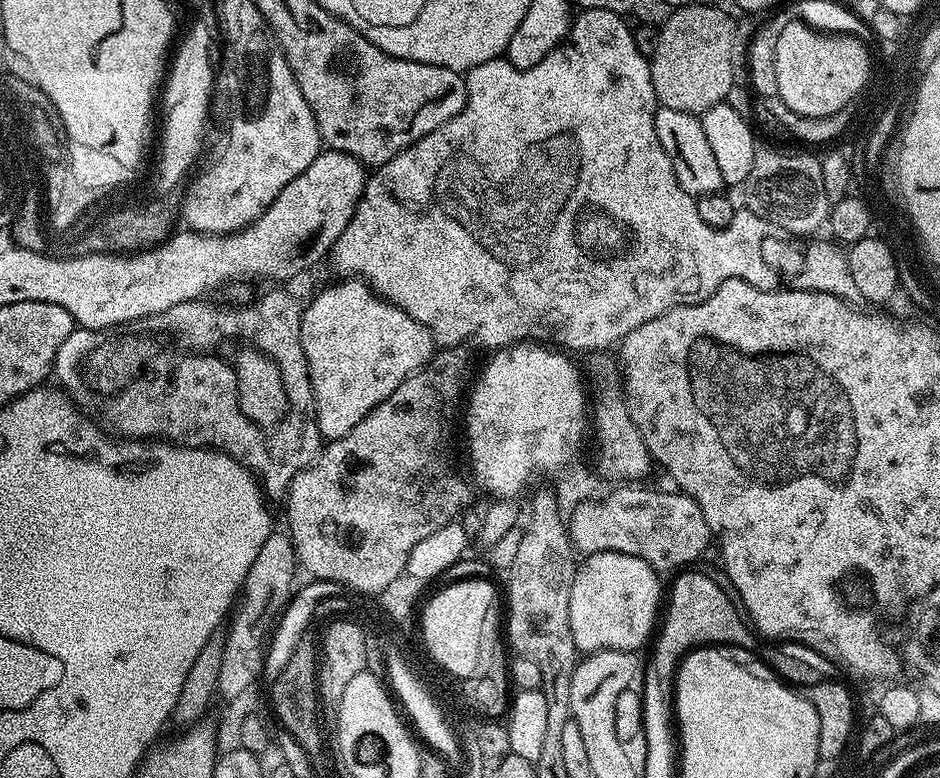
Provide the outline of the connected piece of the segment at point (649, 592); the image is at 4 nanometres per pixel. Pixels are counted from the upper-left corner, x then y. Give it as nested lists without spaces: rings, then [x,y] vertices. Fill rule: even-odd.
[[[594,552],[585,555],[579,561],[574,586],[570,590],[570,631],[574,633],[577,653],[591,654],[606,650],[636,652],[644,643],[647,645],[657,627],[658,609],[662,604],[659,579],[661,580],[661,577],[655,568],[642,558],[634,558],[630,554]]]

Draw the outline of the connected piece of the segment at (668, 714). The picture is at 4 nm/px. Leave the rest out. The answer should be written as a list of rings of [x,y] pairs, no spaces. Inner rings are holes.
[[[684,570],[675,577],[677,580],[672,584],[672,593],[669,596],[667,593],[666,596],[662,623],[651,645],[652,657],[647,657],[646,660],[644,673],[644,681],[648,684],[646,720],[674,720],[676,674],[681,660],[689,652],[705,646],[725,646],[724,644],[729,644],[732,648],[752,648],[756,640],[758,641],[757,633],[742,619],[741,609],[730,595],[729,589],[723,583],[720,585],[718,581],[711,580],[704,572],[692,571],[696,570]]]

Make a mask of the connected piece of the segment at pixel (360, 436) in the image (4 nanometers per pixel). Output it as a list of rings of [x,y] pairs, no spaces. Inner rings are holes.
[[[461,346],[437,351],[429,363],[407,376],[402,382],[402,386],[398,386],[398,390],[394,390],[394,394],[390,394],[390,398],[386,398],[374,410],[370,410],[370,414],[366,414],[366,418],[362,418],[362,422],[358,422],[358,426],[354,426],[354,430],[350,430],[350,434],[337,440],[327,441],[321,447],[319,456],[312,463],[305,464],[299,474],[292,479],[286,497],[286,505],[288,504],[286,532],[292,538],[299,567],[303,571],[305,568],[310,574],[309,577],[329,580],[345,589],[353,588],[356,592],[379,594],[384,591],[386,586],[390,586],[390,582],[406,572],[410,550],[414,550],[414,546],[418,546],[418,542],[422,542],[422,538],[427,538],[430,534],[434,534],[434,530],[450,524],[453,512],[467,509],[473,503],[471,502],[472,492],[474,493],[473,485],[467,479],[464,481],[462,477],[456,476],[455,470],[452,469],[452,460],[448,457],[448,447],[452,444],[452,431],[455,428],[457,431],[458,413],[461,411],[462,397],[465,395],[466,385],[469,383],[468,350],[467,347]]]

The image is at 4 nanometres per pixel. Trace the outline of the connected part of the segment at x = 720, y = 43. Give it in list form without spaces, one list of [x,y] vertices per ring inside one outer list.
[[[688,4],[685,8],[669,11],[667,20],[659,25],[657,45],[650,57],[654,94],[659,107],[702,114],[716,104],[723,104],[727,91],[734,83],[732,77],[732,24],[733,17],[713,4]]]

